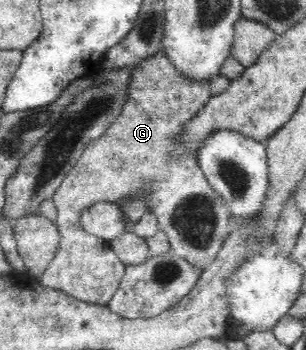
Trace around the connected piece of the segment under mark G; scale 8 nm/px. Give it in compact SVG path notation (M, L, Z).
M162 51L146 57L146 59L143 59L135 66L135 72L133 73L132 79L130 80L128 86L128 99L126 100L120 115L112 122L110 129L108 129L108 132L105 135L93 140L86 147L84 154L80 156L80 160L76 163L75 168L71 170L71 173L68 173L68 176L64 179L64 181L62 181L60 187L56 189L56 194L53 196L53 200L56 204L56 208L58 209L58 213L57 219L54 222L56 226L58 226L58 230L60 230L60 245L58 245L56 255L54 255L54 259L50 261L45 273L42 274L40 278L36 279L38 283L42 284L44 287L60 290L61 292L75 297L80 301L108 306L108 301L114 297L114 293L116 293L116 291L118 291L118 287L120 287L120 281L124 278L126 266L124 266L124 263L119 260L116 252L111 248L111 245L107 241L102 240L101 238L93 237L88 234L84 228L82 228L82 224L80 224L80 217L82 217L82 213L84 211L91 209L96 202L118 204L129 196L138 196L141 193L140 191L148 192L146 195L145 193L142 193L144 200L146 200L144 201L144 204L146 204L148 212L152 212L152 214L156 216L159 231L163 231L169 237L171 250L178 257L185 259L188 263L196 266L196 268L200 268L202 271L206 270L211 265L214 259L216 259L216 256L218 256L218 253L220 253L220 250L222 249L231 230L232 223L230 221L230 211L228 207L225 207L223 197L221 197L208 183L208 180L205 179L204 173L199 167L195 155L193 155L189 149L183 149L183 147L181 147L179 134L182 132L182 127L184 127L184 125L186 125L192 117L196 117L196 115L198 115L198 111L204 107L206 101L208 101L208 99L212 96L212 92L210 92L210 79L192 80L190 78L186 78L182 72L178 72L178 70L176 70L176 66L172 66L172 61L170 61L170 58L168 58L168 56L166 56L166 54Z

